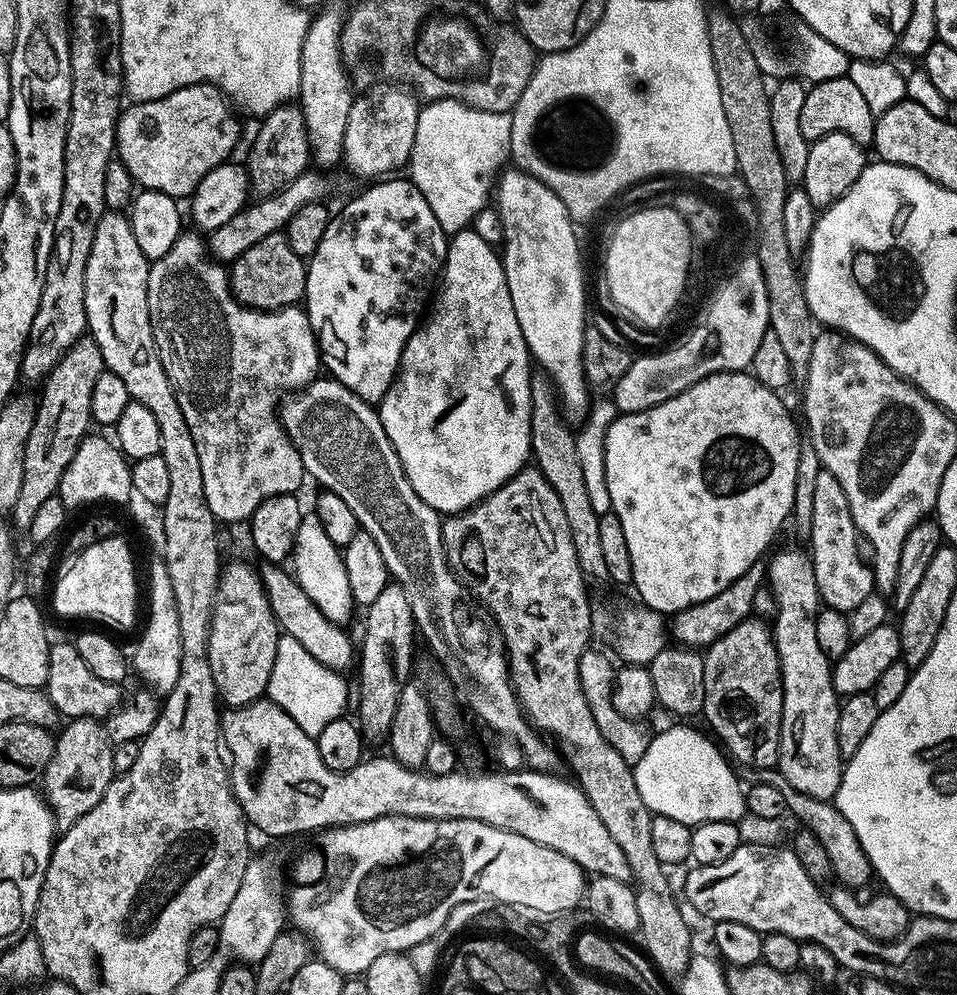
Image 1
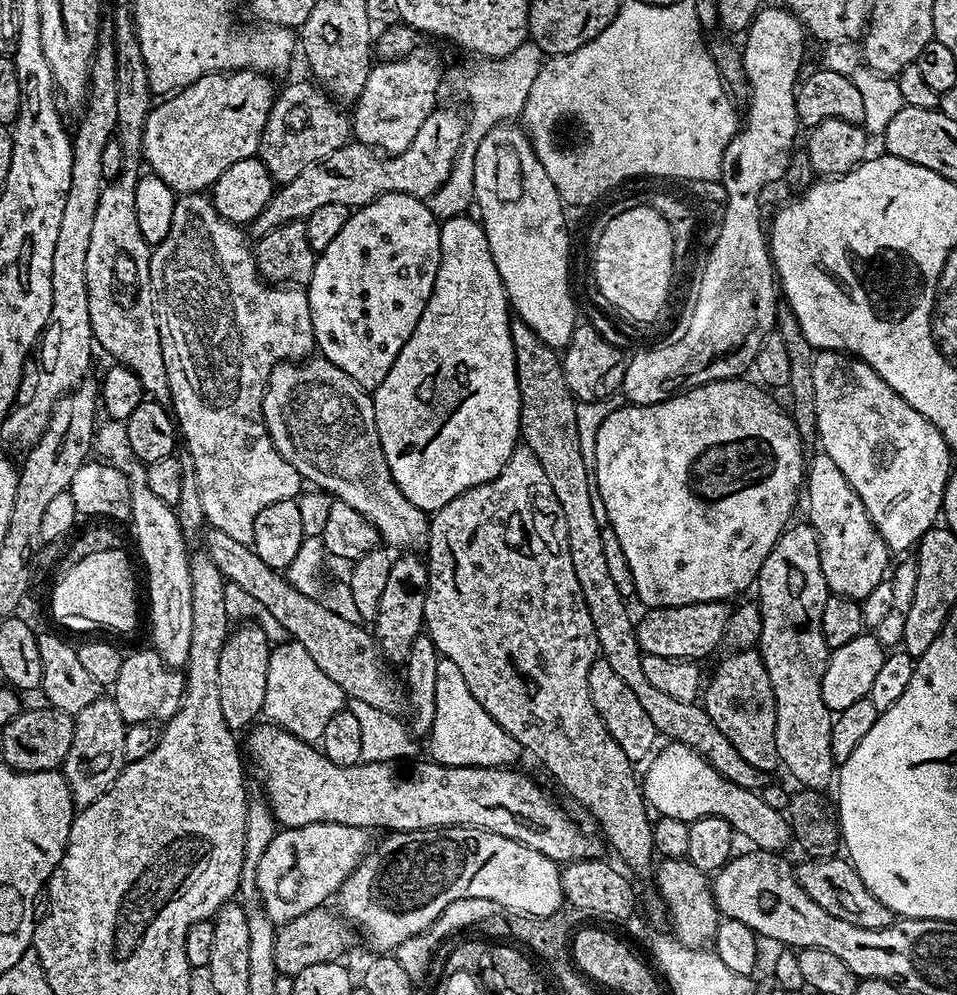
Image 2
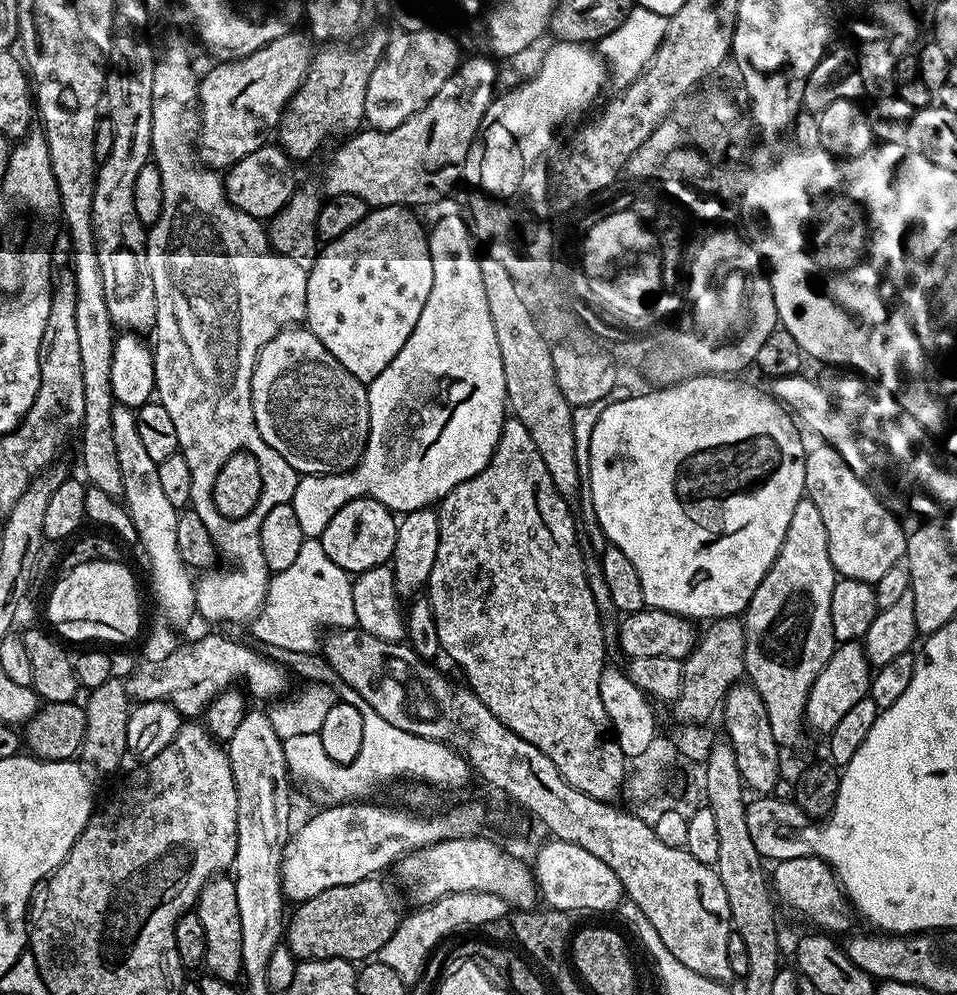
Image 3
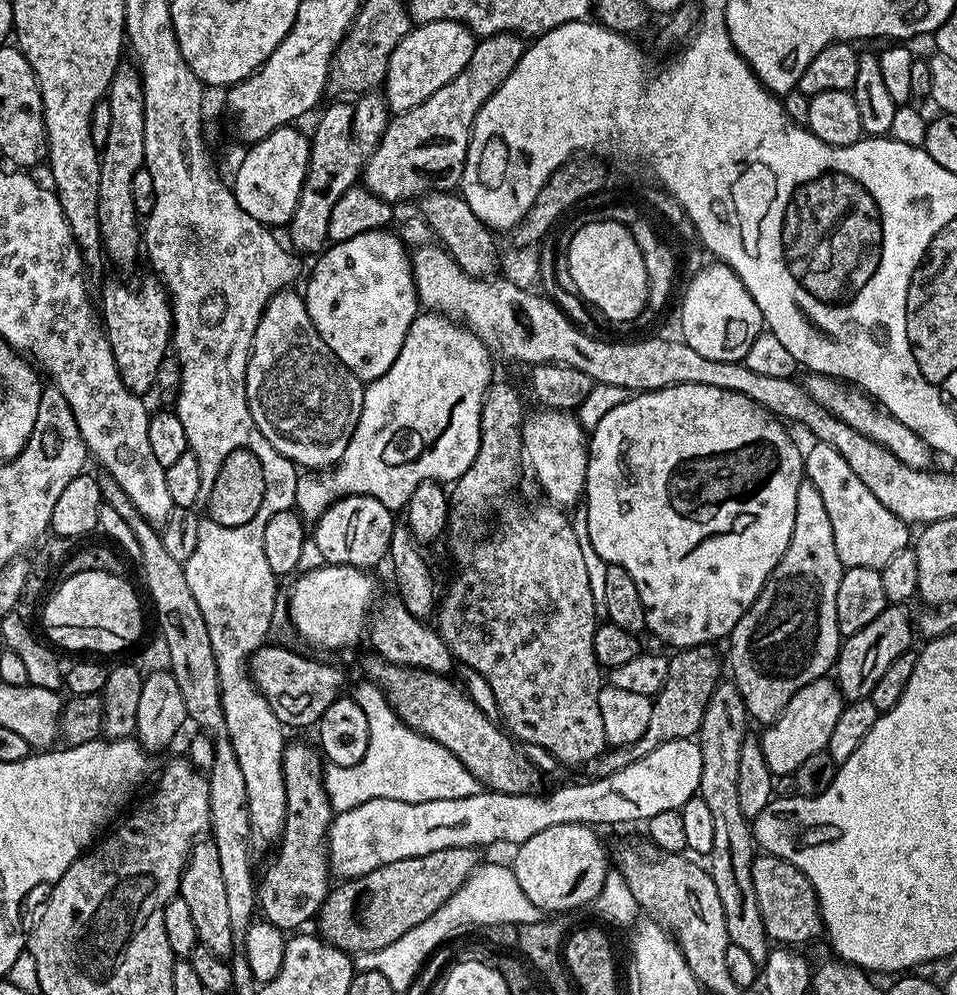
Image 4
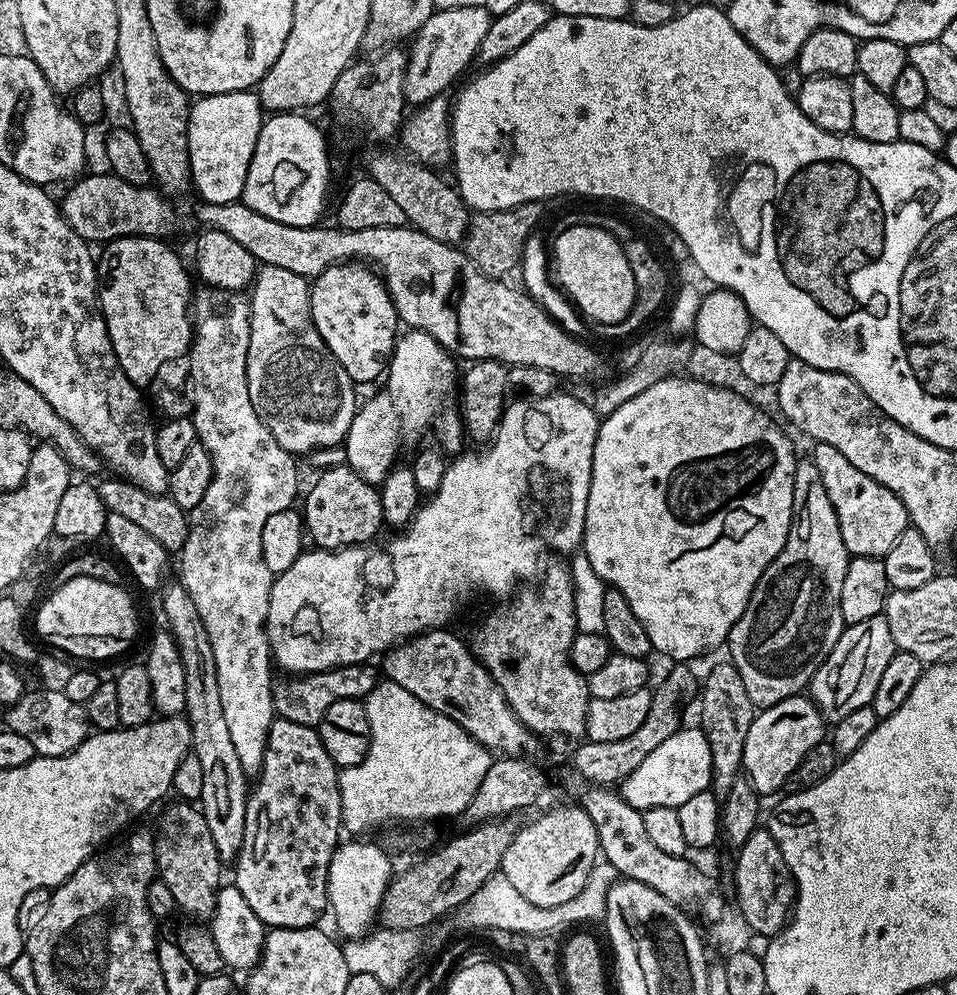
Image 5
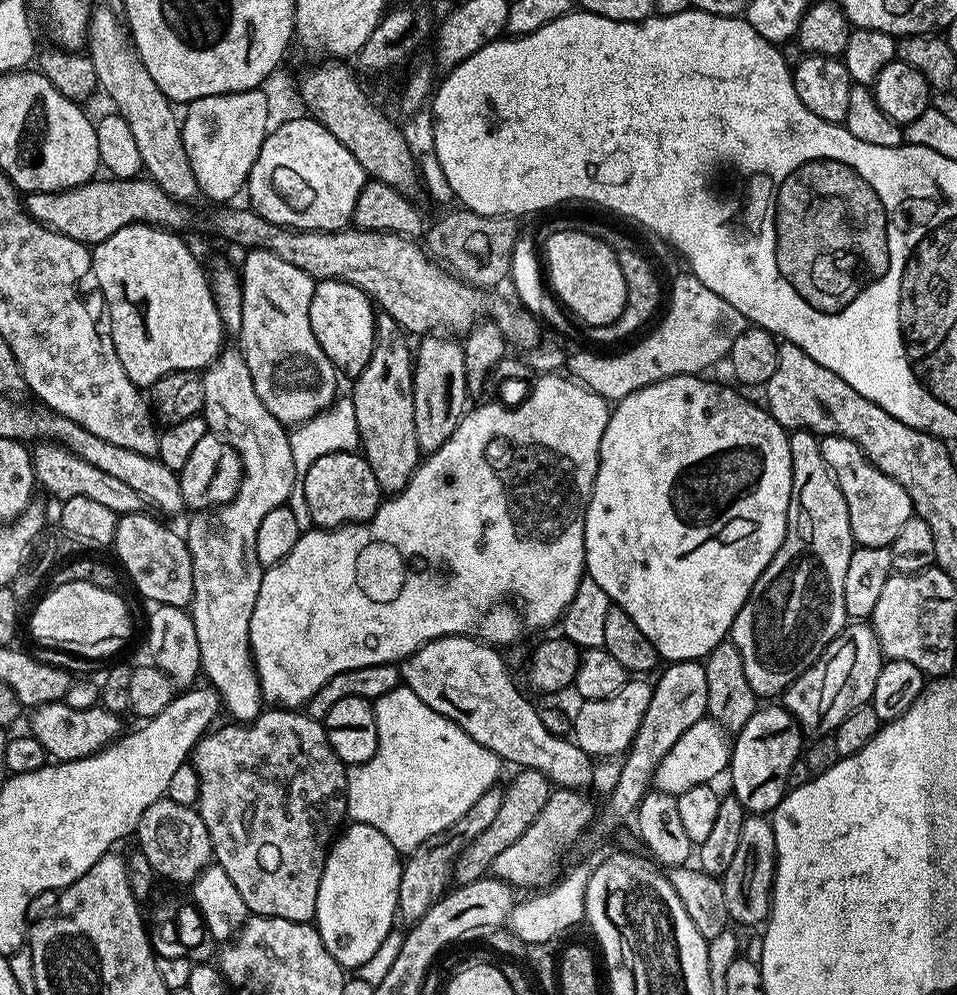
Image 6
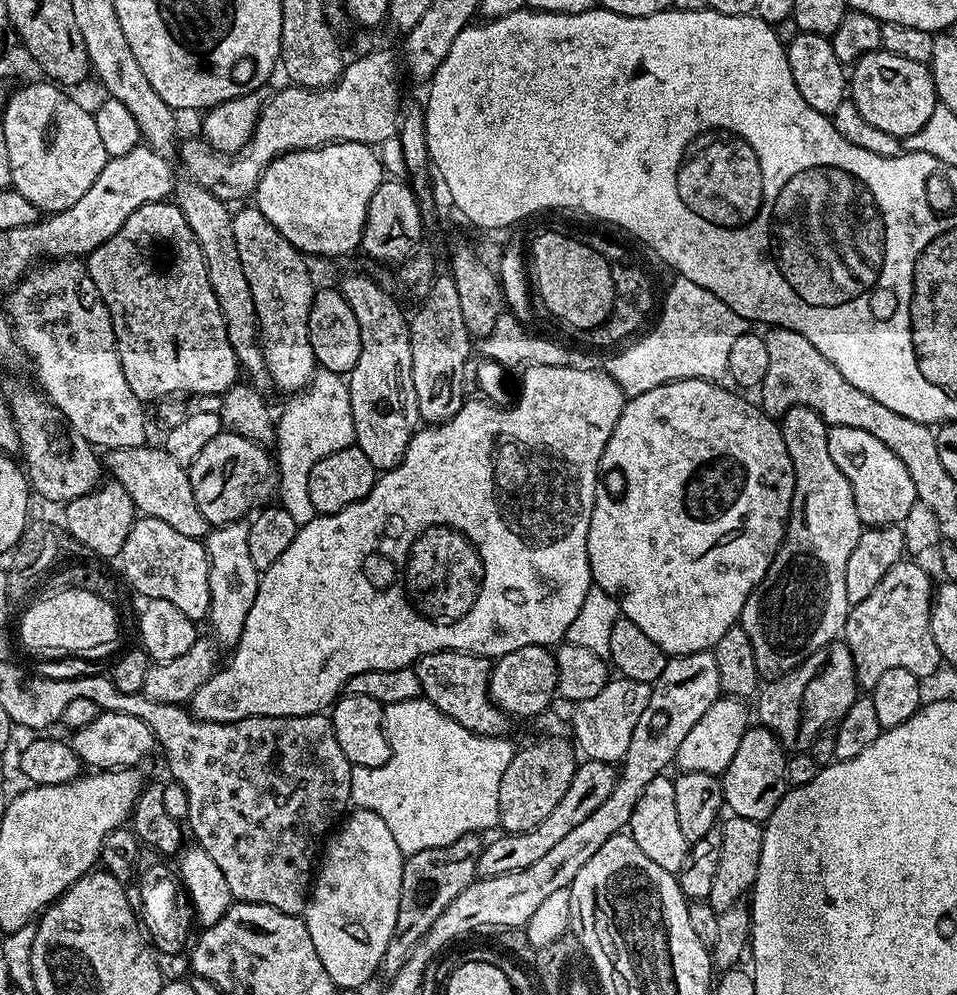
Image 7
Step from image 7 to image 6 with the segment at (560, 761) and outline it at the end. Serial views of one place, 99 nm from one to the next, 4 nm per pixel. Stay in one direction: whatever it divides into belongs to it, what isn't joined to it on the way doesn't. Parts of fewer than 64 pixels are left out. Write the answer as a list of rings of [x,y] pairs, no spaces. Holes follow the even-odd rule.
[[[526,768],[515,774],[517,776],[508,784],[508,792],[506,788],[503,793],[494,822],[490,822],[490,826],[486,826],[486,830],[482,830],[482,834],[478,834],[478,838],[474,838],[474,842],[470,842],[468,849],[456,860],[454,880],[457,885],[485,879],[489,875],[494,858],[498,858],[502,850],[518,842],[518,838],[522,838],[522,834],[530,830],[530,822],[534,822],[534,818],[542,814],[542,806],[546,806],[546,798],[554,791],[550,781],[534,770]]]

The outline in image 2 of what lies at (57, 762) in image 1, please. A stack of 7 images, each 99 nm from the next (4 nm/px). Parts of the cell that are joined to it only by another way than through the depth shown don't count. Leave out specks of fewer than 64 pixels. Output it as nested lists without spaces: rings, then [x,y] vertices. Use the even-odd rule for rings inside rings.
[[[100,695],[90,706],[82,706],[82,710],[74,716],[74,738],[70,742],[70,750],[66,754],[62,771],[64,780],[72,795],[72,803],[77,809],[90,806],[118,778],[124,769],[124,747],[126,746],[126,725],[118,714],[118,706],[107,695]]]

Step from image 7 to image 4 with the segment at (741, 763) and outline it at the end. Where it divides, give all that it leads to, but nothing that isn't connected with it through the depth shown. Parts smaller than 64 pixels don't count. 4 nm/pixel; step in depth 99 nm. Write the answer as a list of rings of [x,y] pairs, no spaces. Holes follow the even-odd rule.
[[[821,678],[802,686],[790,702],[786,702],[786,710],[773,724],[763,729],[764,736],[759,737],[762,754],[766,758],[766,766],[770,766],[773,777],[790,776],[813,754],[825,751],[830,742],[830,733],[838,722],[838,714],[842,714],[845,699],[840,693],[835,679]]]

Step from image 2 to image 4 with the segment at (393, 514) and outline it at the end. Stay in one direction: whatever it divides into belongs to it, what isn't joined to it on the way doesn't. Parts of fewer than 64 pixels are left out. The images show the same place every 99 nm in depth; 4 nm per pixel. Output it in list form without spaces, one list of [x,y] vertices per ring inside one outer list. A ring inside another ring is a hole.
[[[285,290],[273,296],[262,314],[248,359],[246,398],[258,430],[262,430],[274,450],[301,469],[320,470],[325,466],[335,466],[342,454],[346,454],[346,446],[362,414],[365,385],[339,360],[334,350],[322,342],[306,310],[303,295],[292,291]]]

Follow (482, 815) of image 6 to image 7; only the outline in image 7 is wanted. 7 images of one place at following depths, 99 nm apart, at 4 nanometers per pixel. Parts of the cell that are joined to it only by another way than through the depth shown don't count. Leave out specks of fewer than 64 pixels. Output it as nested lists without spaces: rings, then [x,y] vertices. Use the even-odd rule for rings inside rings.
[[[460,836],[453,844],[437,843],[435,848],[427,848],[407,857],[402,870],[402,886],[398,898],[398,918],[394,922],[394,934],[390,934],[390,946],[380,963],[383,975],[391,978],[406,966],[408,955],[418,946],[418,942],[438,922],[442,910],[466,890],[466,886],[477,879],[478,858],[482,840],[476,836]]]

